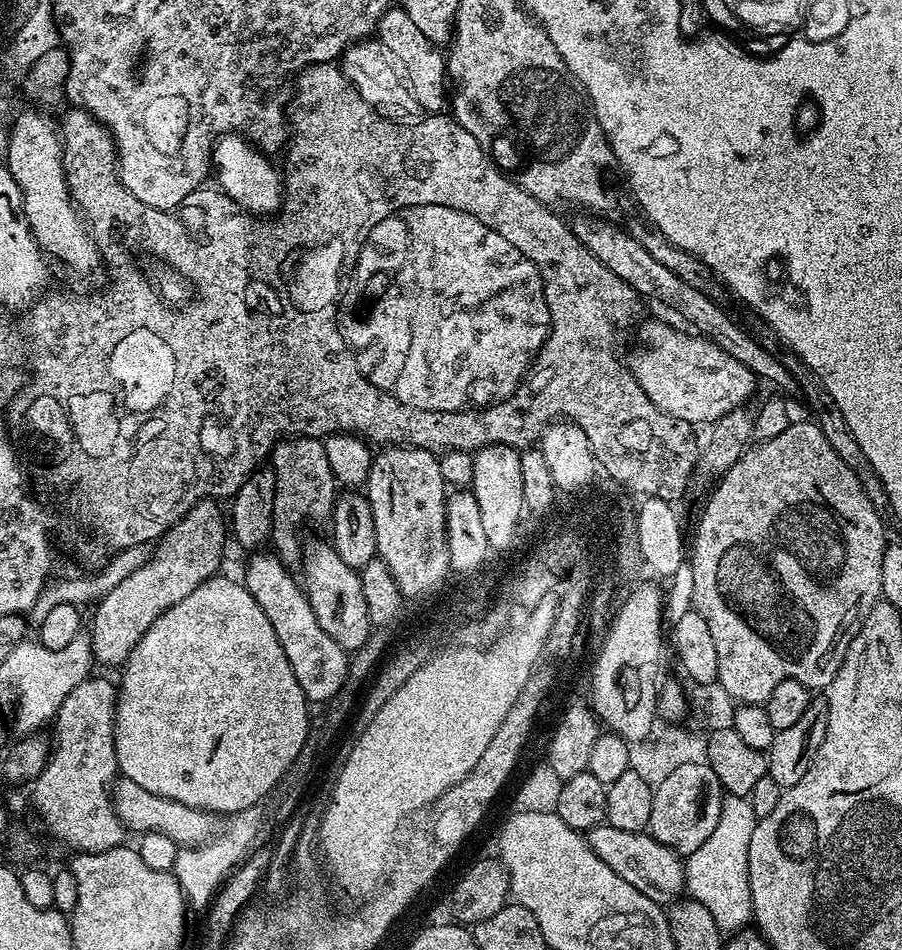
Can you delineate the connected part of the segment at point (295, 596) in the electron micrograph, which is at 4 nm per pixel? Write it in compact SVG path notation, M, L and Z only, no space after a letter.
M257 551L248 560L248 577L242 580L249 594L262 606L266 618L270 618L270 626L274 626L274 634L278 634L278 642L282 642L282 650L286 650L286 662L294 670L294 678L298 678L298 686L302 686L302 694L313 705L334 698L343 686L348 673L349 653L322 626L318 626L318 618L308 601L308 593L291 576L289 565L271 551Z

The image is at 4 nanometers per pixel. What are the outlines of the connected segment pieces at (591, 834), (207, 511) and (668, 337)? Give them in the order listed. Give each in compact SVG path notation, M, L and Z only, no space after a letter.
M607 822L588 829L586 839L590 850L618 874L634 890L642 890L646 898L661 906L671 906L685 895L686 885L684 883L685 861L670 846L662 846L647 831L635 832L634 830L618 830L618 826Z
M215 499L198 502L185 516L180 517L180 521L173 528L169 528L160 537L155 545L153 557L144 566L138 566L128 578L122 580L110 594L99 600L95 605L96 613L92 616L92 628L90 635L92 638L92 659L97 665L116 664L123 665L128 659L128 655L134 650L134 646L146 634L146 630L170 606L182 602L190 590L194 590L204 580L211 580L213 576L221 571L220 559L224 556L224 532L226 536L226 516L220 513L220 508Z
M660 320L646 321L640 328L640 340L648 348L638 349L632 357L627 357L626 364L631 368L638 386L642 386L646 398L650 398L650 402L654 402L658 410L670 414L675 420L702 420L706 424L712 424L735 408L745 407L749 403L747 400L751 398L752 391L758 387L758 381L754 373L742 366L738 358L732 358L726 350L722 350L722 346L716 346L703 334L688 332L679 332Z

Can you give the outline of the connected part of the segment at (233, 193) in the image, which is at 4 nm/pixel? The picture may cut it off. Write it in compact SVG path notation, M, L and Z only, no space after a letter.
M239 134L220 137L212 145L211 167L214 169L214 180L219 191L239 204L246 212L253 214L272 214L282 203L282 176L272 165L273 161L265 156L255 144Z

